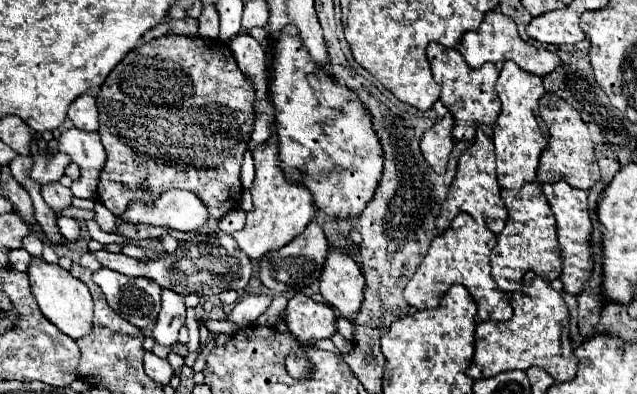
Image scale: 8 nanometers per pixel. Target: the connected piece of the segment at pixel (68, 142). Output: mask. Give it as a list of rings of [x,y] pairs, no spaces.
[[[70,128],[58,138],[58,150],[66,152],[82,172],[82,176],[70,186],[72,194],[76,198],[96,200],[100,172],[106,160],[106,152],[98,132],[82,132],[82,130]]]

